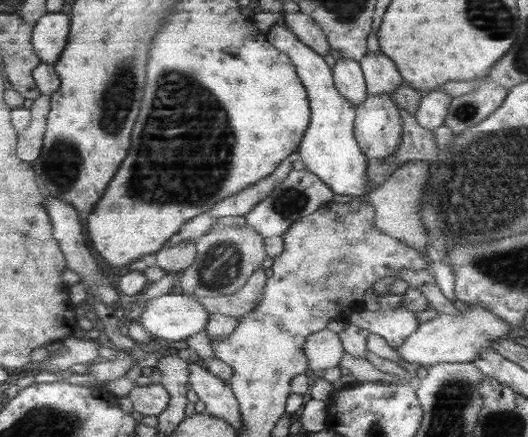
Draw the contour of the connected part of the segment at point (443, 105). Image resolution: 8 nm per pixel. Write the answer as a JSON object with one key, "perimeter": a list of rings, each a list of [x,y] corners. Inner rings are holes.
{"perimeter":[[[441,89],[425,93],[415,117],[421,127],[435,131],[441,125],[446,125],[447,115],[450,114],[450,108],[455,99],[448,94],[447,91],[441,91]]]}

